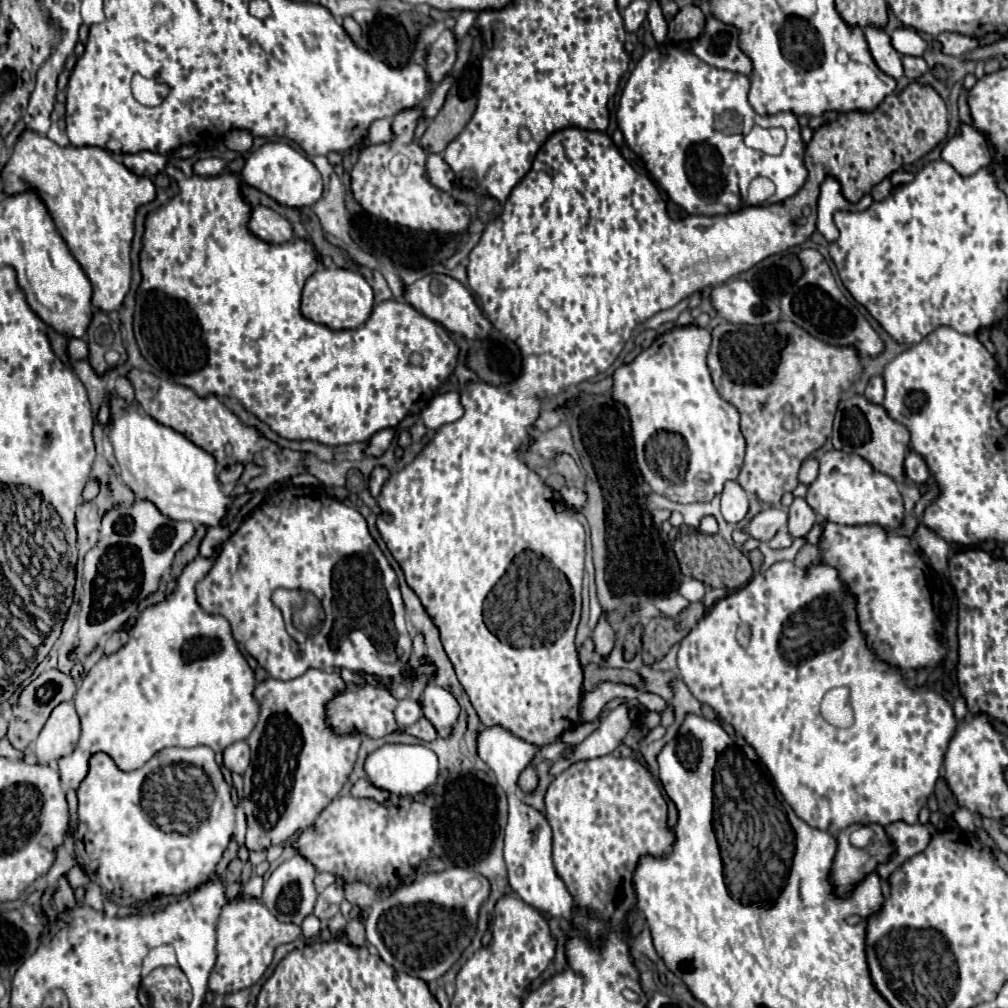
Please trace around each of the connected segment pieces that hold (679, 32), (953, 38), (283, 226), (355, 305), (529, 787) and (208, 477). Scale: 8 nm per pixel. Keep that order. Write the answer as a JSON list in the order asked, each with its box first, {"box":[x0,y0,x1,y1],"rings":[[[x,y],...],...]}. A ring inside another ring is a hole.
[{"box":[669,2,705,42],"rings":[[[689,2],[683,4],[679,14],[669,22],[669,40],[681,42],[681,40],[697,40],[705,28],[705,14],[703,10]]]},{"box":[937,32,979,56],"rings":[[[943,32],[937,36],[937,40],[941,42],[943,54],[951,54],[951,56],[963,56],[965,52],[971,52],[979,46],[977,38],[965,34],[953,34],[953,32]]]},{"box":[249,206,293,244],"rings":[[[267,206],[253,208],[249,228],[253,230],[253,234],[257,234],[259,238],[263,238],[265,242],[271,242],[271,244],[289,242],[293,238],[293,228],[291,228],[289,220]]]},{"box":[301,268,373,330],"rings":[[[325,268],[311,274],[303,288],[301,314],[317,324],[329,326],[333,330],[349,330],[365,324],[373,308],[373,290],[367,280],[345,268]]]},{"box":[517,766,537,794],"rings":[[[527,766],[527,768],[521,772],[517,784],[519,784],[519,788],[521,788],[525,794],[533,792],[535,786],[537,786],[537,774],[535,774],[535,768],[533,768],[533,766]]]},{"box":[107,396,231,526],"rings":[[[115,396],[111,404],[111,420],[107,424],[107,436],[113,444],[113,454],[123,482],[137,498],[153,502],[159,512],[171,520],[219,526],[231,498],[219,488],[215,458],[173,428],[155,422],[149,414],[131,412],[129,408],[131,406],[125,400]]]}]

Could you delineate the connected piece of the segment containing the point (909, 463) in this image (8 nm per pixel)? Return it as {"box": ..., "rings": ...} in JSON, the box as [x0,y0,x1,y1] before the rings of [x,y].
{"box":[905,448,929,482],"rings":[[[913,448],[909,450],[909,454],[905,458],[905,474],[911,482],[925,482],[929,478],[929,468],[927,468],[923,456],[917,454]]]}

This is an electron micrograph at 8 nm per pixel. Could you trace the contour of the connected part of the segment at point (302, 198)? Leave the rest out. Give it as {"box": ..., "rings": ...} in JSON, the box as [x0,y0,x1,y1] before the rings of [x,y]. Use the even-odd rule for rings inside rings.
{"box":[241,142,323,208],"rings":[[[269,142],[263,144],[259,150],[251,152],[251,156],[247,158],[241,170],[241,176],[249,186],[265,192],[273,200],[289,208],[313,206],[323,192],[323,180],[319,170],[313,166],[313,162],[283,142]]]}

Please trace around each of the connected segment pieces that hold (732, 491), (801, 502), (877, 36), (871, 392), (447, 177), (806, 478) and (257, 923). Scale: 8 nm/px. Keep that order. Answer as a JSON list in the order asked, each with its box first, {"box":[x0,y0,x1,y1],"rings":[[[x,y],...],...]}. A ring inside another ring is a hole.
[{"box":[721,480,749,522],"rings":[[[735,480],[725,482],[723,492],[721,492],[721,514],[723,514],[723,518],[727,522],[739,522],[745,518],[747,508],[749,508],[749,502],[747,502],[745,490]]]},{"box":[787,498,817,538],"rings":[[[795,498],[793,504],[789,506],[787,514],[789,514],[787,526],[789,526],[789,534],[793,538],[803,538],[817,522],[817,514],[813,512],[813,508],[809,508],[805,498]]]},{"box":[863,26,903,78],"rings":[[[865,26],[863,28],[869,50],[877,62],[877,66],[889,74],[891,78],[901,78],[903,76],[903,64],[901,64],[901,56],[899,52],[893,48],[891,44],[891,36],[887,34],[885,28],[877,28],[877,26]]]},{"box":[863,376,885,404],"rings":[[[875,376],[869,380],[867,388],[865,388],[865,394],[863,394],[869,402],[873,404],[881,404],[883,402],[883,396],[885,396],[885,384],[881,380],[881,376]]]},{"box":[425,154,455,192],"rings":[[[429,154],[429,156],[427,156],[425,176],[427,176],[427,180],[429,180],[435,188],[439,188],[439,190],[443,190],[443,192],[451,192],[455,174],[453,174],[453,170],[445,164],[445,160],[443,160],[441,154]]]},{"box":[799,456,819,484],"rings":[[[811,456],[811,458],[807,458],[807,460],[801,464],[801,468],[799,468],[799,482],[811,484],[811,482],[817,478],[817,474],[819,474],[819,460]]]},{"box":[209,898,301,994],"rings":[[[237,898],[231,900],[217,924],[217,962],[209,976],[209,990],[215,994],[231,994],[243,988],[253,986],[267,970],[273,960],[273,952],[279,944],[293,942],[301,936],[301,928],[295,924],[279,922],[263,904],[261,900],[247,900]]]}]

